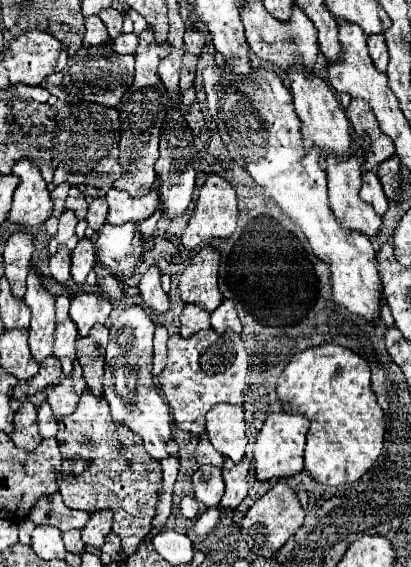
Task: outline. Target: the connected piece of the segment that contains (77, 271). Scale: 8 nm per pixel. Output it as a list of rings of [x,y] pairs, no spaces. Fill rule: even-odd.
[[[88,239],[78,241],[76,249],[72,251],[72,281],[74,283],[84,283],[86,275],[92,271],[96,265],[96,255],[94,255],[94,245]]]

